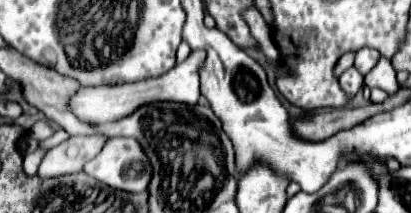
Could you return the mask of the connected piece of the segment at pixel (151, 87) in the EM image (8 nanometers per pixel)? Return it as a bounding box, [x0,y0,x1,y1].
[71,50,205,126]

